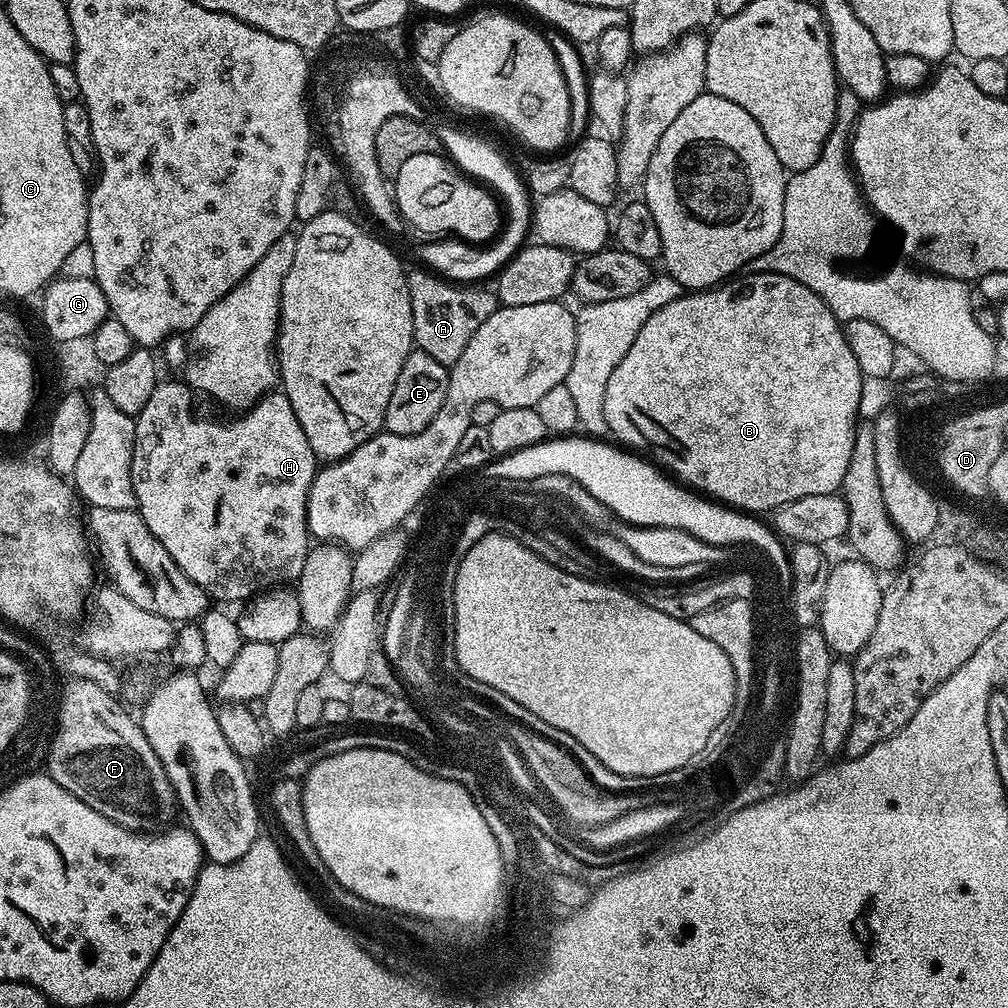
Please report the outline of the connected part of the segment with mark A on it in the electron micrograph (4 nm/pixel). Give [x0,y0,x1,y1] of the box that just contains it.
[407,271,498,366]

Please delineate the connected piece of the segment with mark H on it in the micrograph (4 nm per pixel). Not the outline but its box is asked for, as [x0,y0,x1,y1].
[132,380,318,602]

